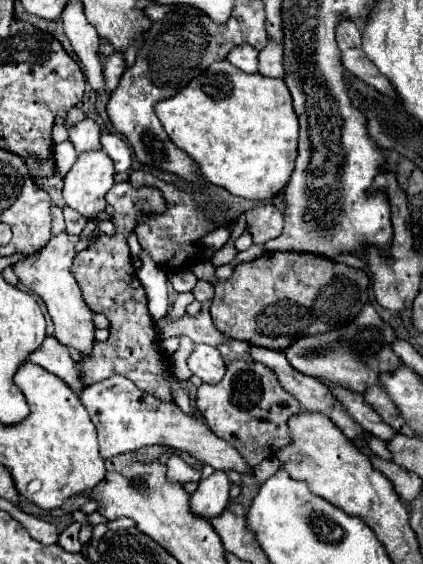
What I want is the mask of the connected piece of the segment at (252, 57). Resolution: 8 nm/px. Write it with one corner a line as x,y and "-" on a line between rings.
238,45
226,55
226,61
230,61
232,65
236,65
238,69
242,69
246,73
256,73
258,71
256,55
258,55
258,51
252,45

